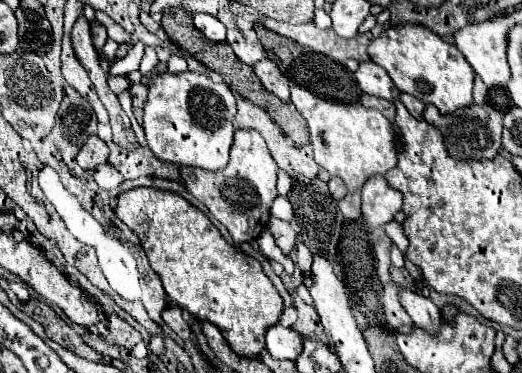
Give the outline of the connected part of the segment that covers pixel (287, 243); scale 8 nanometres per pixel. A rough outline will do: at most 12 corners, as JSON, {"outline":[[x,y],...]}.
{"outline":[[271,217],[267,227],[283,253],[291,253],[297,233],[291,223]]}

